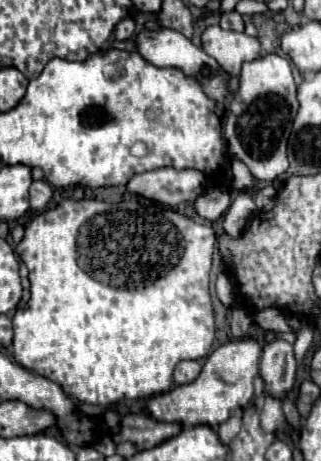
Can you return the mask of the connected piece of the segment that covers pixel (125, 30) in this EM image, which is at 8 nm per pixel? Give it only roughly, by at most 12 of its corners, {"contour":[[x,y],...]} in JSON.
{"contour":[[125,18],[115,26],[115,40],[133,38],[135,20]]}

